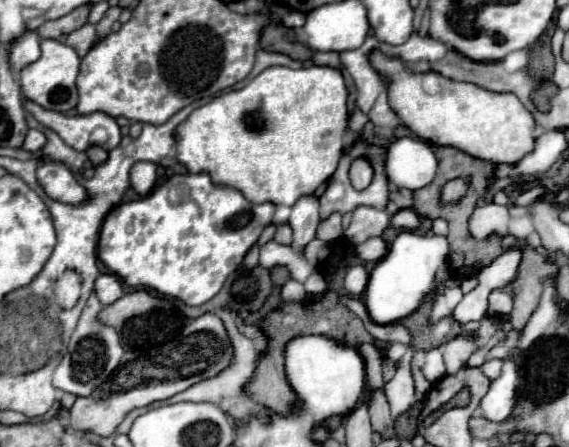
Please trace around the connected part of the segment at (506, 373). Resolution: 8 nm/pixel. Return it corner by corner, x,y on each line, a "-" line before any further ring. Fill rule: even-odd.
512,357
510,362
504,362
502,376
490,384
490,390
480,402
484,418
500,424
512,416
518,402
516,391
520,385
519,379
518,362
515,357

